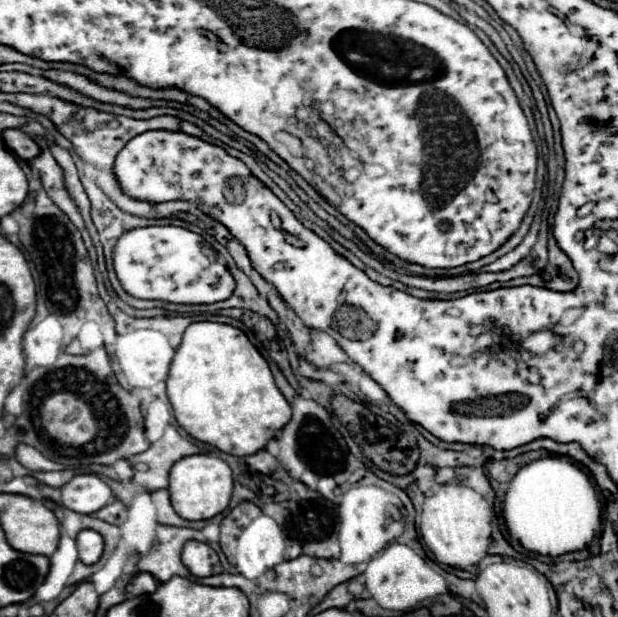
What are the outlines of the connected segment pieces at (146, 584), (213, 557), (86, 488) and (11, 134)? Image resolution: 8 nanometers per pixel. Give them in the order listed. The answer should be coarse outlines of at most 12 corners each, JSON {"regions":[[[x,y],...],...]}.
{"regions":[[[138,573],[128,583],[130,595],[154,593],[158,587],[152,575]],[[188,541],[182,563],[194,577],[222,573],[208,543]],[[96,475],[62,487],[62,505],[92,515],[114,499]],[[20,129],[4,131],[6,147],[24,161],[40,153],[38,143]]]}

